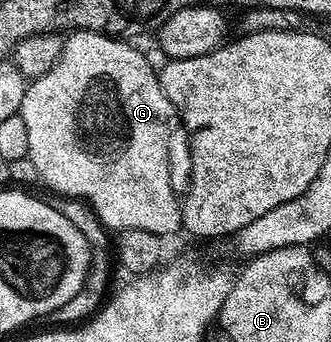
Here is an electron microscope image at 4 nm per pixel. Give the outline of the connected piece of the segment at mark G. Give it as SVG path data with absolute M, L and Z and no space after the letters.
M76 30L64 37L63 51L57 64L53 64L53 68L49 68L49 72L45 72L45 76L34 79L27 87L25 100L21 100L21 108L18 113L25 120L25 128L29 135L27 158L35 165L35 170L43 177L45 185L52 186L59 194L68 194L71 198L84 198L95 209L96 216L109 229L115 230L114 232L141 228L145 232L170 236L170 234L180 233L183 225L181 202L178 197L175 199L175 190L171 187L171 118L173 119L173 107L169 96L165 96L159 83L158 73L149 64L146 53L142 49L139 51L137 47L130 46L131 44L130 41L121 38L110 38L88 30Z

